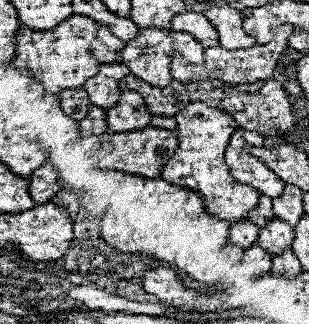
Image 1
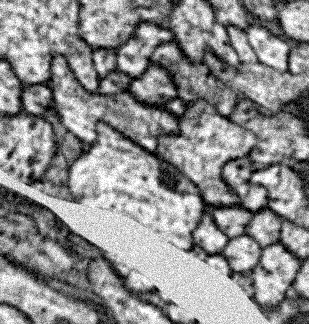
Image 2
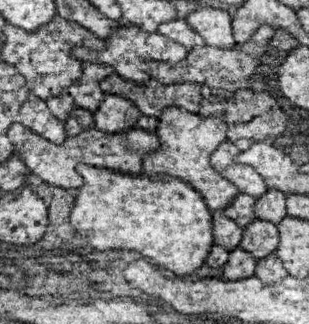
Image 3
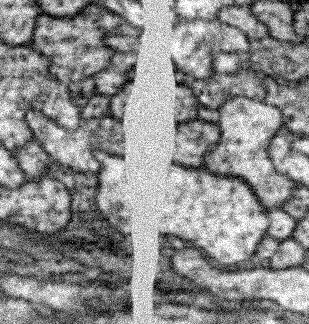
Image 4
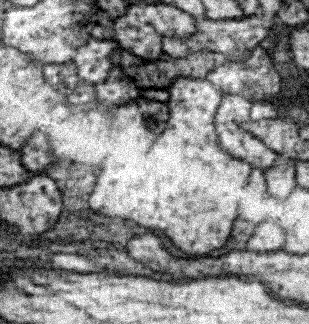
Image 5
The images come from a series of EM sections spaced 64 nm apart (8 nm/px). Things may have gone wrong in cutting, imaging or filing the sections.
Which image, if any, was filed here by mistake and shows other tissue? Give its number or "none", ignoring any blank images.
none

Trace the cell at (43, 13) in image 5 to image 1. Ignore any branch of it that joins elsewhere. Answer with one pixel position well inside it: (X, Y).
(62, 60)

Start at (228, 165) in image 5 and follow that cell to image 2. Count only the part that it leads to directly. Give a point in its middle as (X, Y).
(204, 143)

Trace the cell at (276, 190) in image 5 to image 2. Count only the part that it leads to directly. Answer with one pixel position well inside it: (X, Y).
(265, 226)

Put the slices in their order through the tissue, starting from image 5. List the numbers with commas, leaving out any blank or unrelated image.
5, 1, 4, 3, 2

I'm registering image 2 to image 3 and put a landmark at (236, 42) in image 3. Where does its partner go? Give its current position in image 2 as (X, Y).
(290, 76)

